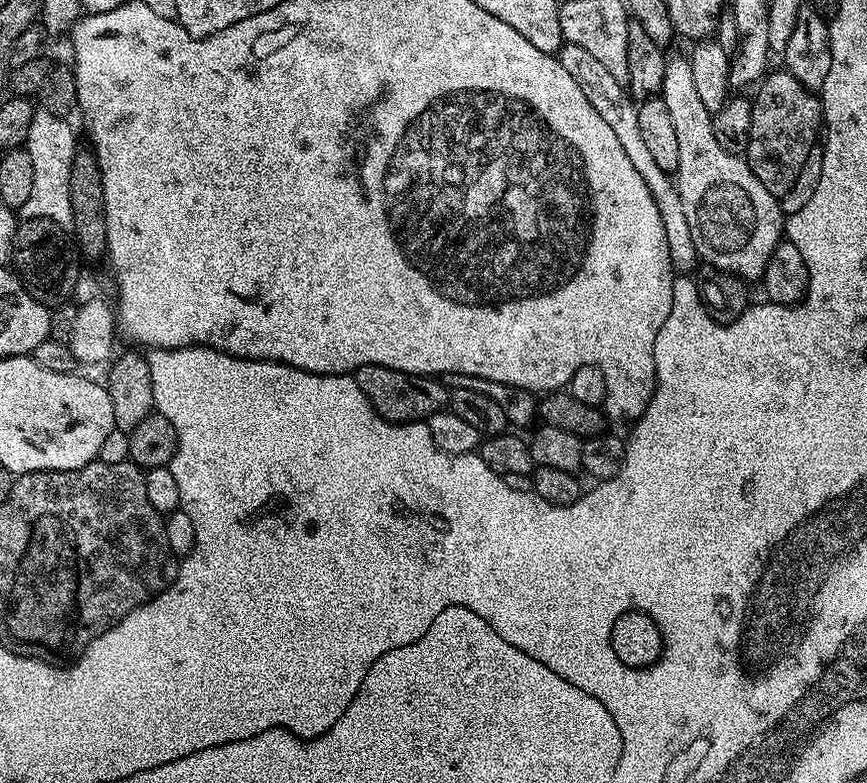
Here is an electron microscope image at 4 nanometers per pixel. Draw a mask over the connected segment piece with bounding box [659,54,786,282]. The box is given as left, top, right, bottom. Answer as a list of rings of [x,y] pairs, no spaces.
[[[687,55],[667,57],[659,95],[666,102],[678,138],[678,170],[674,174],[674,183],[686,209],[686,222],[690,222],[690,238],[694,238],[697,257],[705,265],[739,276],[745,282],[759,281],[770,262],[770,254],[774,254],[786,232],[781,201],[758,182],[743,155],[727,152],[718,146],[718,138],[714,138],[712,129],[712,113],[706,110],[694,86],[694,74],[690,74]]]

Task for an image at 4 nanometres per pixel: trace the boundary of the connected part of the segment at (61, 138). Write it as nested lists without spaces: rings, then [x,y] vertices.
[[[38,110],[34,114],[30,122],[30,134],[26,145],[30,162],[34,166],[34,190],[30,190],[28,203],[18,210],[21,217],[45,216],[47,220],[52,220],[55,224],[71,225],[70,170],[78,141],[68,123],[65,117],[55,116],[43,110]]]

